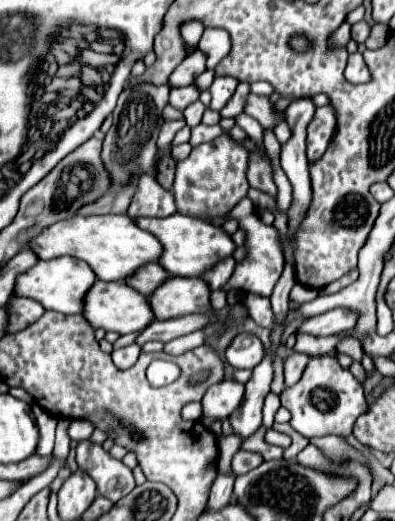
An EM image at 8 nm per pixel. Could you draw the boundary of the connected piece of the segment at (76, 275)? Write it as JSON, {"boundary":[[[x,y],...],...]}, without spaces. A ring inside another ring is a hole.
{"boundary":[[[56,257],[50,261],[38,261],[34,269],[22,273],[16,281],[16,295],[18,297],[32,297],[44,305],[44,309],[52,309],[64,315],[76,315],[84,311],[84,297],[88,289],[94,285],[96,275],[86,265],[86,261],[78,261],[76,257]]]}

